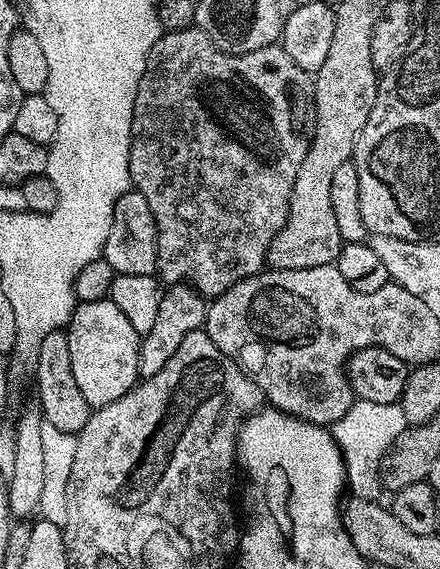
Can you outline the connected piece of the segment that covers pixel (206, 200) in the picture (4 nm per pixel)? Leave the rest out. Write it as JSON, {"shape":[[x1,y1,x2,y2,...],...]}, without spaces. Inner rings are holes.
{"shape":[[195,27,170,29,161,32,154,47,150,47,150,55,146,59,146,71,142,71,142,79,138,83,138,91,134,95,132,142,130,143,128,166,135,192,144,196,146,203,150,203,150,211,154,215,156,273,165,286,185,285,191,287,205,299,221,297,230,287,246,280,247,277,253,277,255,273,259,273,265,268,268,248,274,235,278,235,278,231,282,231,282,227,286,223,288,210,292,204,292,188,296,185,300,168,312,142,314,128,313,74,302,71,302,67,291,63,252,65,252,61,254,61,253,54,222,51,202,30]]}

